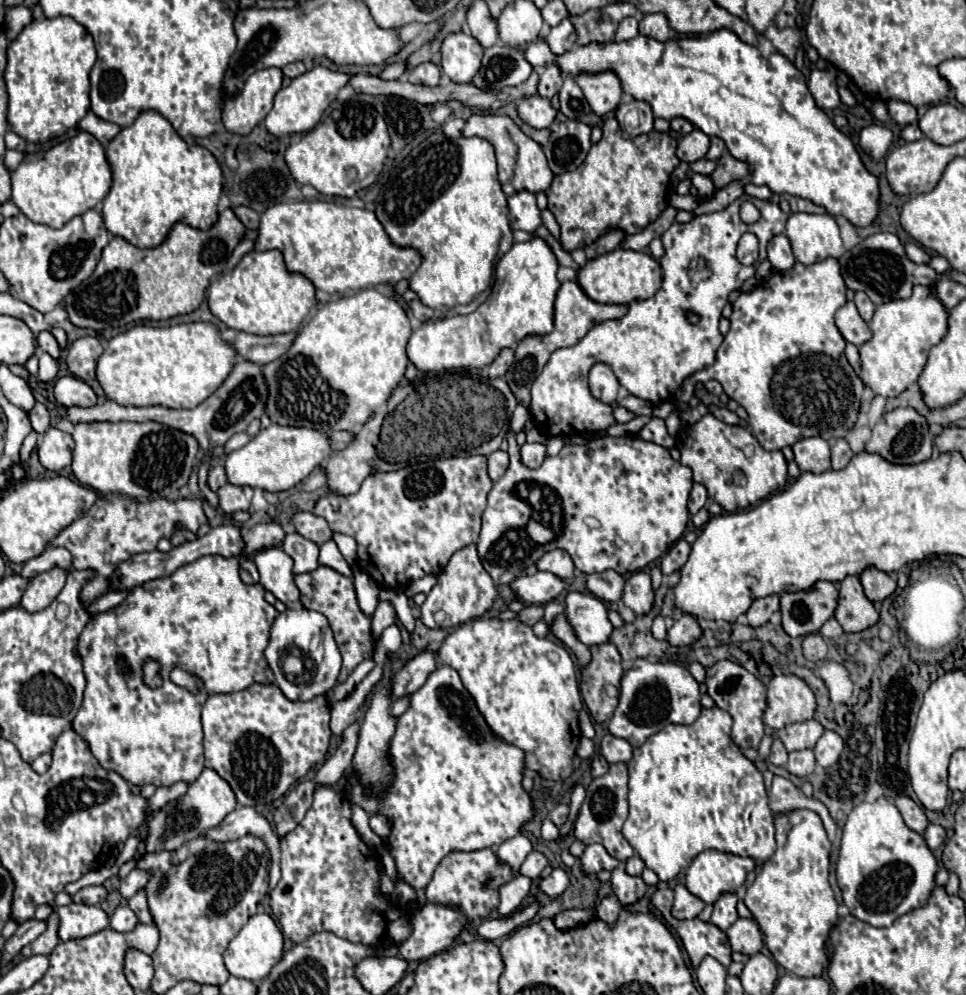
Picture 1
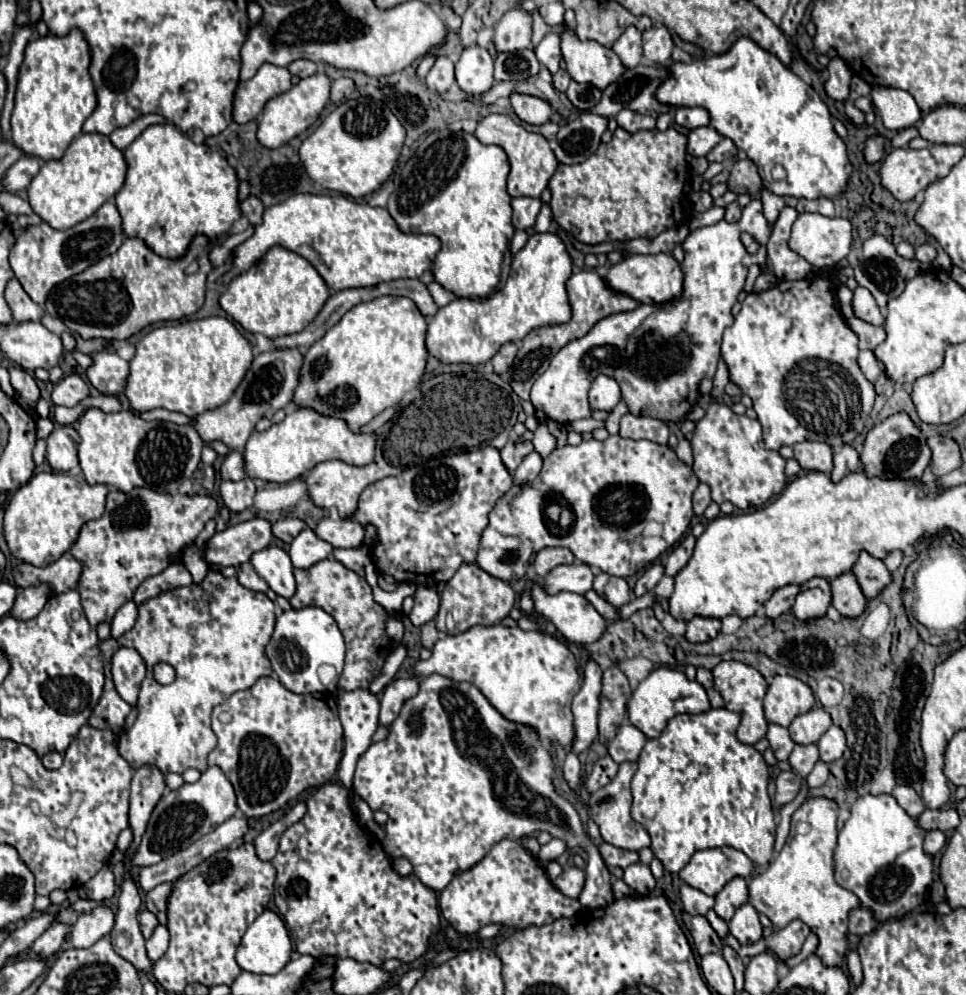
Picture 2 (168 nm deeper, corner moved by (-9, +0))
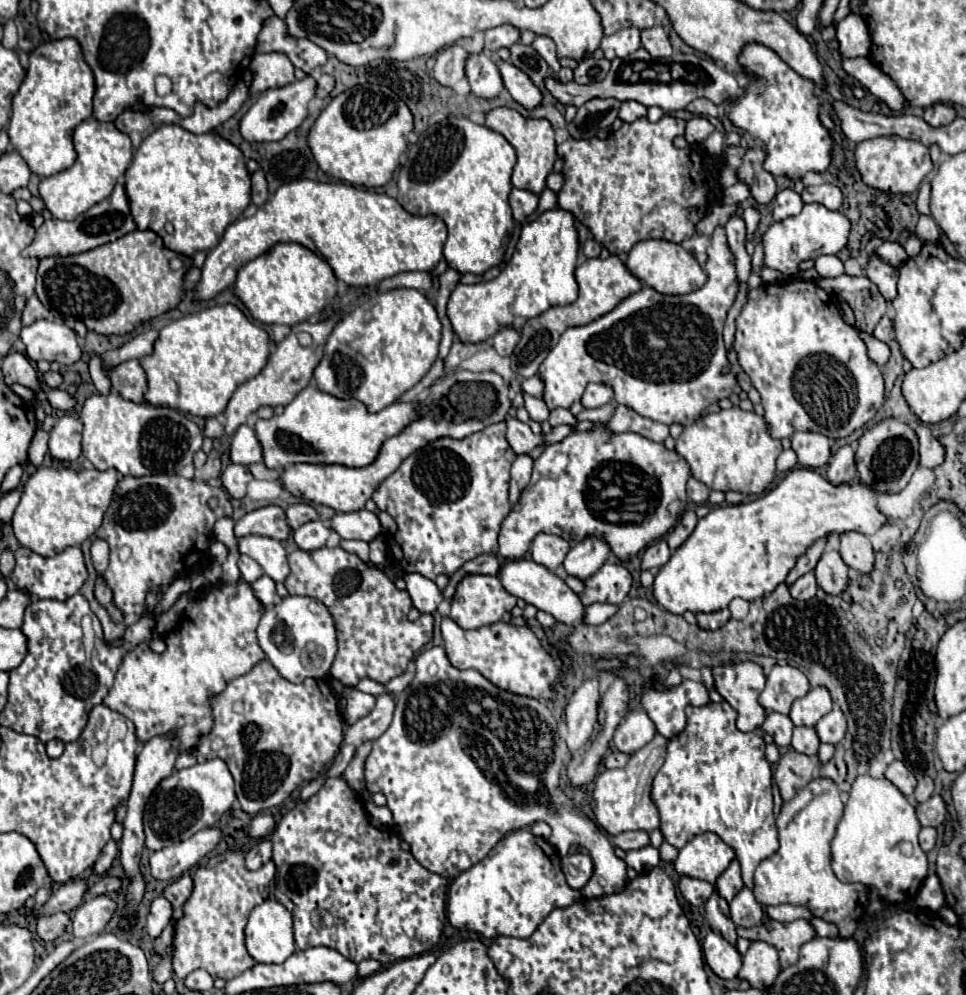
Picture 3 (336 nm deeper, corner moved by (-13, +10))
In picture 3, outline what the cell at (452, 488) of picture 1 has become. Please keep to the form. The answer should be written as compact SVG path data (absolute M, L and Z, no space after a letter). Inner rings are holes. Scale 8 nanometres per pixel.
M505 421L489 425L463 439L441 437L431 441L417 453L411 453L399 469L389 475L381 487L373 493L375 505L389 513L397 523L397 535L391 545L395 561L405 573L417 571L427 579L437 575L453 575L465 561L483 553L497 553L497 535L503 519L509 515L511 505L507 499L509 491L509 469L515 461L515 453L505 437Z

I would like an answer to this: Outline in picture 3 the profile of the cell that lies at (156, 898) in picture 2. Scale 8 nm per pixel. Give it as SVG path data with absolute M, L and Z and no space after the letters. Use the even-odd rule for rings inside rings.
M185 873L177 881L173 881L171 885L165 887L163 897L173 905L173 909L181 909L185 905L185 901L189 899L191 891L193 891L193 879L189 873Z

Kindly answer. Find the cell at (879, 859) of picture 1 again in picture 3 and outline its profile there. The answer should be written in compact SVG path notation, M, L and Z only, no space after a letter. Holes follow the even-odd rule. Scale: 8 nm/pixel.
M859 775L851 785L849 801L831 841L833 873L839 881L877 887L885 903L915 899L927 875L927 855L917 843L919 829L913 805L889 779Z

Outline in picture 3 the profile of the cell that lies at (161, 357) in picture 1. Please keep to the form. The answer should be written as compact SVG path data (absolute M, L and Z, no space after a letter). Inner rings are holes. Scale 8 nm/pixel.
M215 305L195 311L159 331L155 349L141 359L147 373L147 403L167 405L193 417L219 417L235 389L267 365L269 335L253 325L235 305Z

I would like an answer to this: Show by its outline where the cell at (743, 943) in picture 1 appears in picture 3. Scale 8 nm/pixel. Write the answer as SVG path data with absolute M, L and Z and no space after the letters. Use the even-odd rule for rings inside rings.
M743 887L733 897L729 907L731 907L731 919L737 927L755 927L761 923L761 917L763 917L761 905L757 903L757 899L747 887Z

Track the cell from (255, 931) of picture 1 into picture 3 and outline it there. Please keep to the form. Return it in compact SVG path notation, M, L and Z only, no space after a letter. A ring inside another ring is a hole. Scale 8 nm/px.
M265 899L249 915L245 939L257 963L283 963L296 950L291 913L279 901Z

